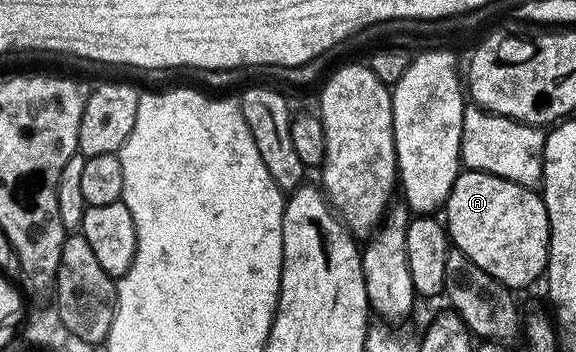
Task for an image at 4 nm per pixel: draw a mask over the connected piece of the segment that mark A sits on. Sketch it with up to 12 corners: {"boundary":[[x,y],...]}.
{"boundary":[[462,171],[445,203],[452,247],[507,288],[549,265],[544,199]]}

